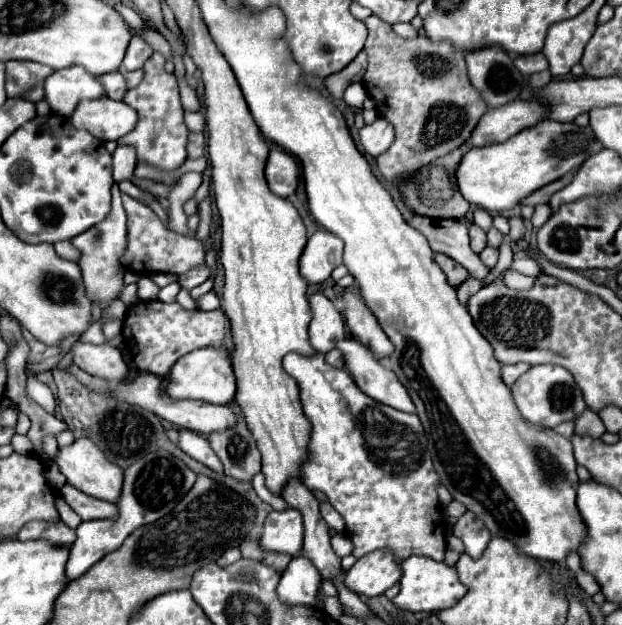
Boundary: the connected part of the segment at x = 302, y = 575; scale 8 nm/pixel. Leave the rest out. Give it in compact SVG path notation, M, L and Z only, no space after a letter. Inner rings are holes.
M298 555L288 563L276 591L280 601L288 605L314 607L320 581L322 581L320 571L312 565L312 561L308 561L308 557L304 555Z

